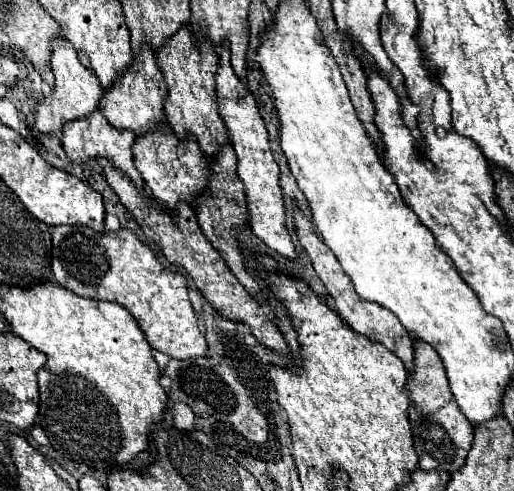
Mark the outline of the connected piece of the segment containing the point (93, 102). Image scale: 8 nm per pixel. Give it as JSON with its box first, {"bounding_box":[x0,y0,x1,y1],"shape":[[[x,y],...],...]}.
{"bounding_box":[36,39,102,139],"shape":[[[58,39],[54,41],[54,49],[52,49],[52,71],[56,77],[56,85],[52,89],[50,95],[46,95],[40,103],[38,103],[38,115],[36,115],[36,129],[44,135],[56,135],[58,139],[62,137],[62,129],[66,123],[88,117],[90,113],[94,113],[100,105],[102,99],[102,87],[98,83],[98,77],[92,69],[86,69],[80,61],[78,61],[78,53],[76,49],[66,41],[66,39]]]}

